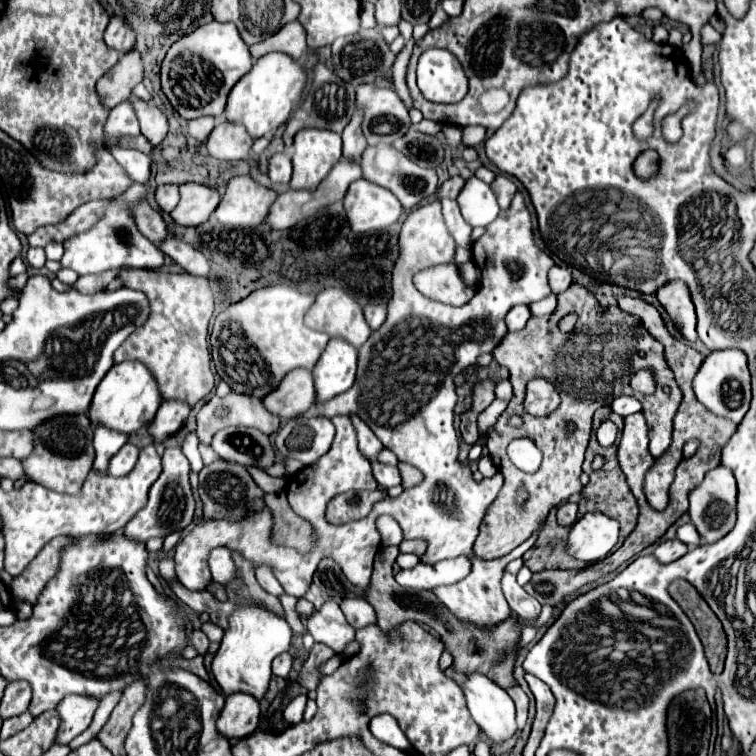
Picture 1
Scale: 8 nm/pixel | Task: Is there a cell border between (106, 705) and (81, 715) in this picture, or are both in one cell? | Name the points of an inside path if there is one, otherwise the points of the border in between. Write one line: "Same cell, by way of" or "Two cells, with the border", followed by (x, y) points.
Two cells, with the border (69, 745), (69, 743), (75, 737), (79, 736), (90, 726), (96, 709), (98, 708), (99, 701)

